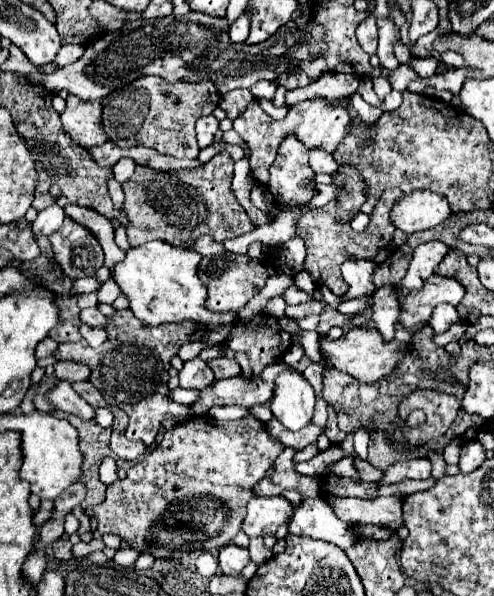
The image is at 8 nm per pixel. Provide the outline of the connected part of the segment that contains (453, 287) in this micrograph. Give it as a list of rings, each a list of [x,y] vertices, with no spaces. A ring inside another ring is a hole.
[[[433,274],[425,288],[409,292],[405,298],[399,298],[399,324],[403,328],[415,330],[419,324],[427,324],[431,312],[437,304],[457,306],[465,294],[465,288],[453,278],[441,278]]]

